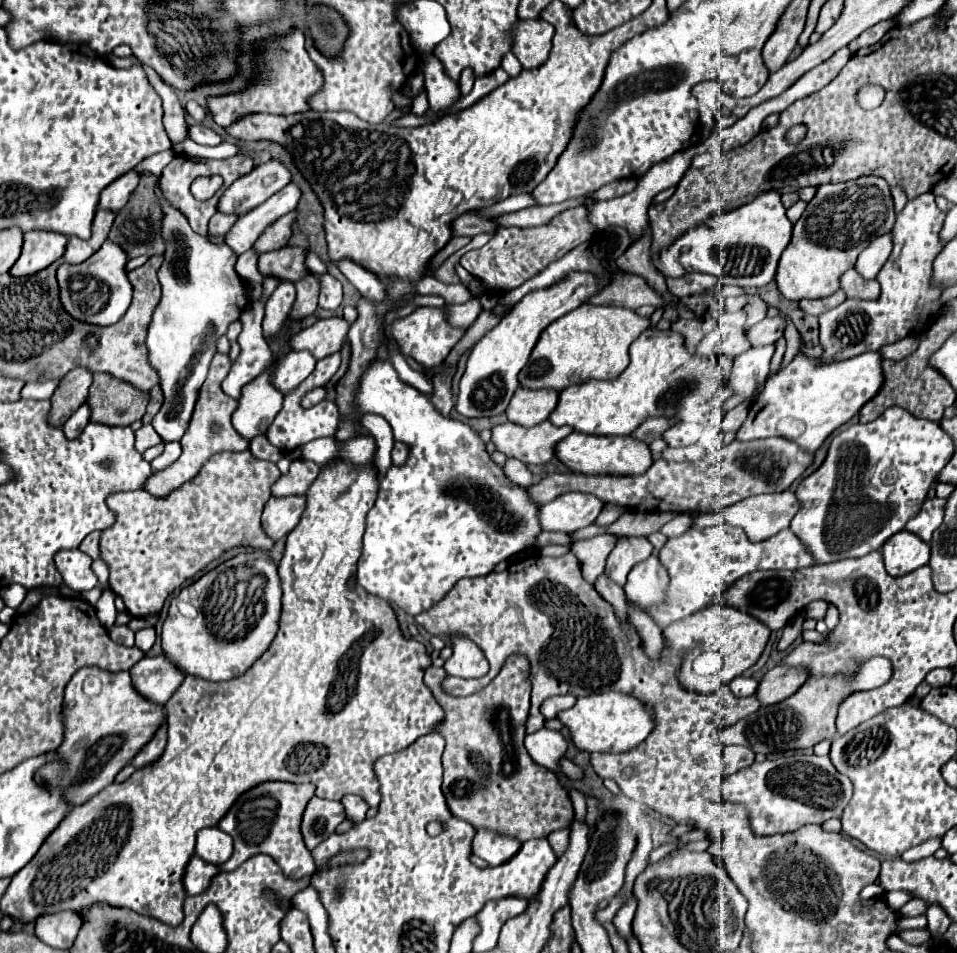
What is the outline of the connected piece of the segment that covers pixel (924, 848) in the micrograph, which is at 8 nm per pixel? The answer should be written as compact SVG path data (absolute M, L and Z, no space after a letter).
M934 838L934 840L928 840L928 842L924 842L924 844L918 844L918 846L910 848L910 850L906 850L906 852L902 854L902 860L904 860L904 862L922 860L922 858L926 858L926 856L932 856L938 848L940 848L940 840Z

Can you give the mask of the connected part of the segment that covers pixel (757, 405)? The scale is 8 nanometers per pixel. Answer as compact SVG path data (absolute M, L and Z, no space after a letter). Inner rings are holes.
M800 340L794 360L780 374L766 380L762 392L752 402L744 424L736 432L736 440L746 442L778 436L794 440L804 452L816 452L820 444L836 428L848 422L862 408L862 404L878 392L878 386L882 386L882 358L876 352L864 352L838 362L820 362L818 358L806 356L804 348L806 342Z

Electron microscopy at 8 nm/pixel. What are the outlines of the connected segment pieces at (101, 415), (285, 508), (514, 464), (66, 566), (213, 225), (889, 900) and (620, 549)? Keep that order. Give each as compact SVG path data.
M94 374L90 396L86 400L92 410L90 422L106 426L130 426L144 416L148 398L148 392L136 390L126 382L118 390L112 390L112 376Z
M288 496L288 498L270 498L262 512L262 530L276 542L298 524L306 498Z
M508 460L504 464L504 474L510 482L514 482L518 486L524 486L524 488L536 484L536 478L532 476L531 472L528 472L528 468L520 460Z
M60 550L54 556L56 568L64 578L64 586L76 590L76 592L84 592L84 590L92 590L98 584L98 578L94 576L90 564L90 556L82 554L80 550Z
M216 212L209 221L208 234L212 236L224 236L238 219L235 214Z
M888 892L888 894L884 896L886 904L888 904L890 908L894 908L894 910L898 910L898 908L900 908L902 904L906 904L910 898L912 898L912 896L906 896L906 892Z
M622 538L616 542L616 548L608 556L606 564L606 576L616 582L618 586L626 584L626 578L630 570L648 560L654 546L646 538Z

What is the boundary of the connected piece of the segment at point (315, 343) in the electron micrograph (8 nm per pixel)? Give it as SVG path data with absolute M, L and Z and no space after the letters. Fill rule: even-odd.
M326 318L316 324L302 328L298 334L290 338L292 350L308 350L316 360L330 356L342 348L342 342L348 334L350 324L344 318Z

